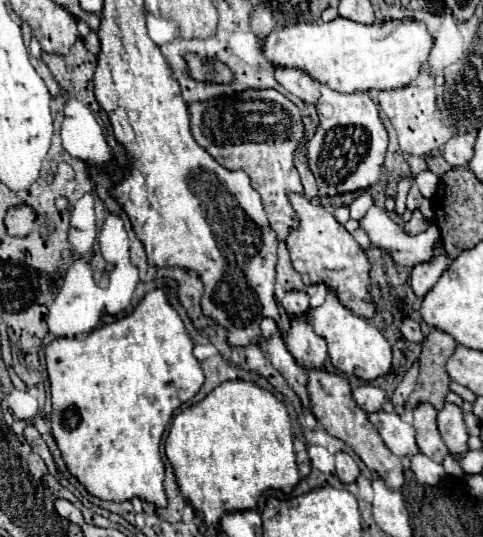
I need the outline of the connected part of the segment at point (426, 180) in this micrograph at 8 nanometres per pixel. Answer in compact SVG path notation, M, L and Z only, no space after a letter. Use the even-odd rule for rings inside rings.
M425 170L425 172L421 172L421 174L417 174L417 176L415 176L415 184L419 186L419 190L421 190L421 194L423 194L423 196L431 198L431 196L435 194L437 186L439 186L439 178L437 178L433 172Z

